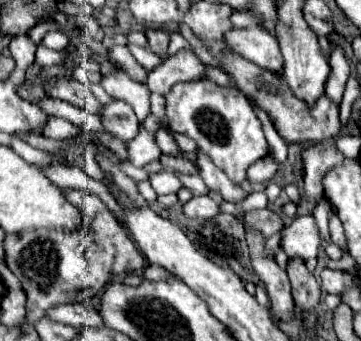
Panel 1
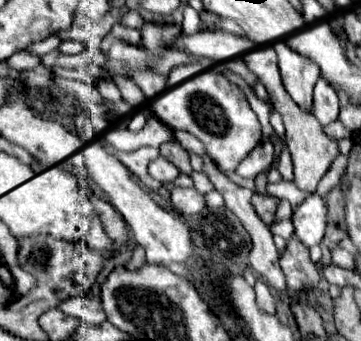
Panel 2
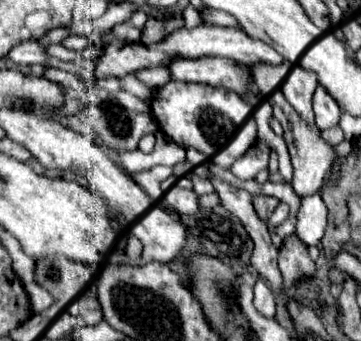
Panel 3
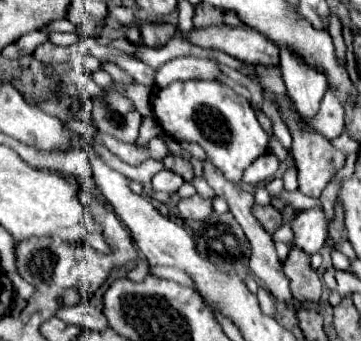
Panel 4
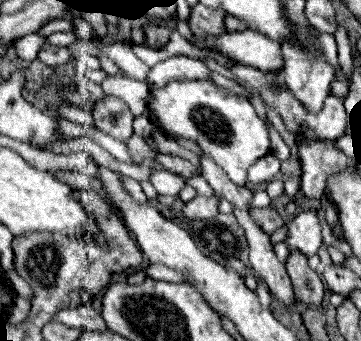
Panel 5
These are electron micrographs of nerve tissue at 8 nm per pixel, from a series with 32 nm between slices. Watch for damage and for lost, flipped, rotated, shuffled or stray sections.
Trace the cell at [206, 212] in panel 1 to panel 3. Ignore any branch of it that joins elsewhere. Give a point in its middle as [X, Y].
[185, 202]

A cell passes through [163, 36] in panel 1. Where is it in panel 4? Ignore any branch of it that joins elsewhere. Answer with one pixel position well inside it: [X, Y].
[154, 35]

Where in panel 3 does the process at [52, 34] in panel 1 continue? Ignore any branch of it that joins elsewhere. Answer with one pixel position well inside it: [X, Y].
[74, 43]

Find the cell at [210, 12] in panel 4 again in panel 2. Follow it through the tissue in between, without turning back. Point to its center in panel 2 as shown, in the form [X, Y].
[208, 21]

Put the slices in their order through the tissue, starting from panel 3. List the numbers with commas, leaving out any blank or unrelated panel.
3, 2, 4, 5, 1

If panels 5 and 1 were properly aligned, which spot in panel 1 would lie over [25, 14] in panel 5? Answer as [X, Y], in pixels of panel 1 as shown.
[21, 14]

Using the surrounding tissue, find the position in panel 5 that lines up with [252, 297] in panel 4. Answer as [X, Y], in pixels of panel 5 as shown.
[251, 292]

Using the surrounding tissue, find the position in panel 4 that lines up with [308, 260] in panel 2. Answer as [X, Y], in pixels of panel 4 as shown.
[310, 265]

